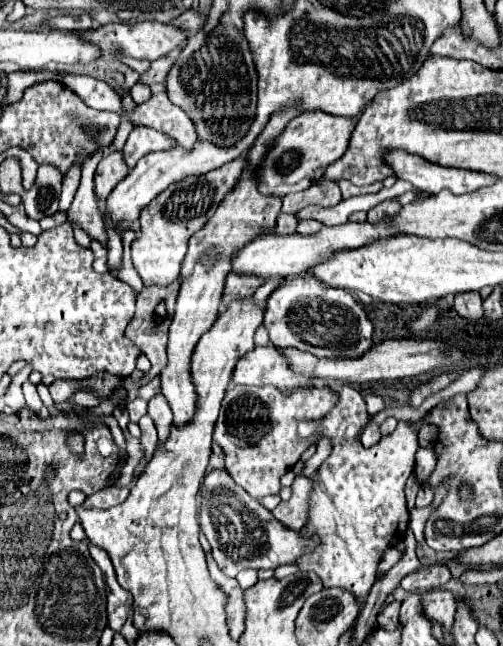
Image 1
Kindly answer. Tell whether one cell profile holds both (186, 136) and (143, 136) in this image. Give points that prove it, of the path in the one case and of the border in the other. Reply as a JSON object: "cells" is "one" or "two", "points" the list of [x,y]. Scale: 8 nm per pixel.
{"cells":"two","points":[[134,128],[150,127],[156,129],[175,139],[178,144]]}

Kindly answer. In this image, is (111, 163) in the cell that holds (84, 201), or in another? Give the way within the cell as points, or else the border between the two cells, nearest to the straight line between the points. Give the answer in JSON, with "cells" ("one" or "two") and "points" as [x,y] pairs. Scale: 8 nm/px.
{"cells":"two","points":[[102,206],[98,204],[98,199],[96,193],[94,192],[94,176],[99,161],[101,161],[104,153]]}

